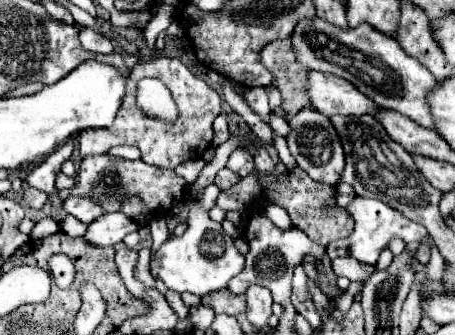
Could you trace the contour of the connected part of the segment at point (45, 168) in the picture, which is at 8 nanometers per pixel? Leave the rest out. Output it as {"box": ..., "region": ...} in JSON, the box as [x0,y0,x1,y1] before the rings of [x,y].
{"box":[26,133,78,194],"region":[[[78,133],[73,134],[62,148],[54,150],[52,154],[48,154],[46,160],[26,176],[28,186],[32,186],[32,188],[36,188],[36,190],[42,190],[42,192],[46,192],[46,194],[52,194],[52,192],[56,190],[56,188],[54,188],[56,174],[60,172],[62,164],[70,158],[70,154],[72,154],[72,150],[74,150],[77,135]]]}

